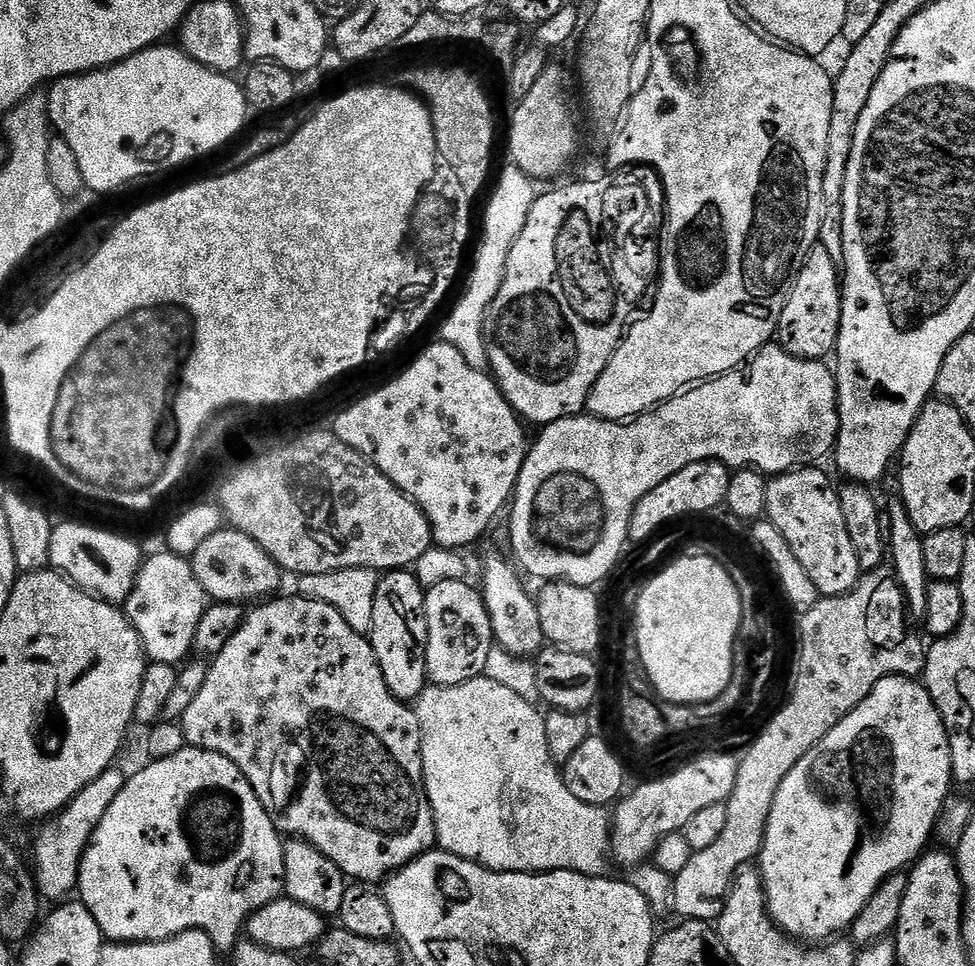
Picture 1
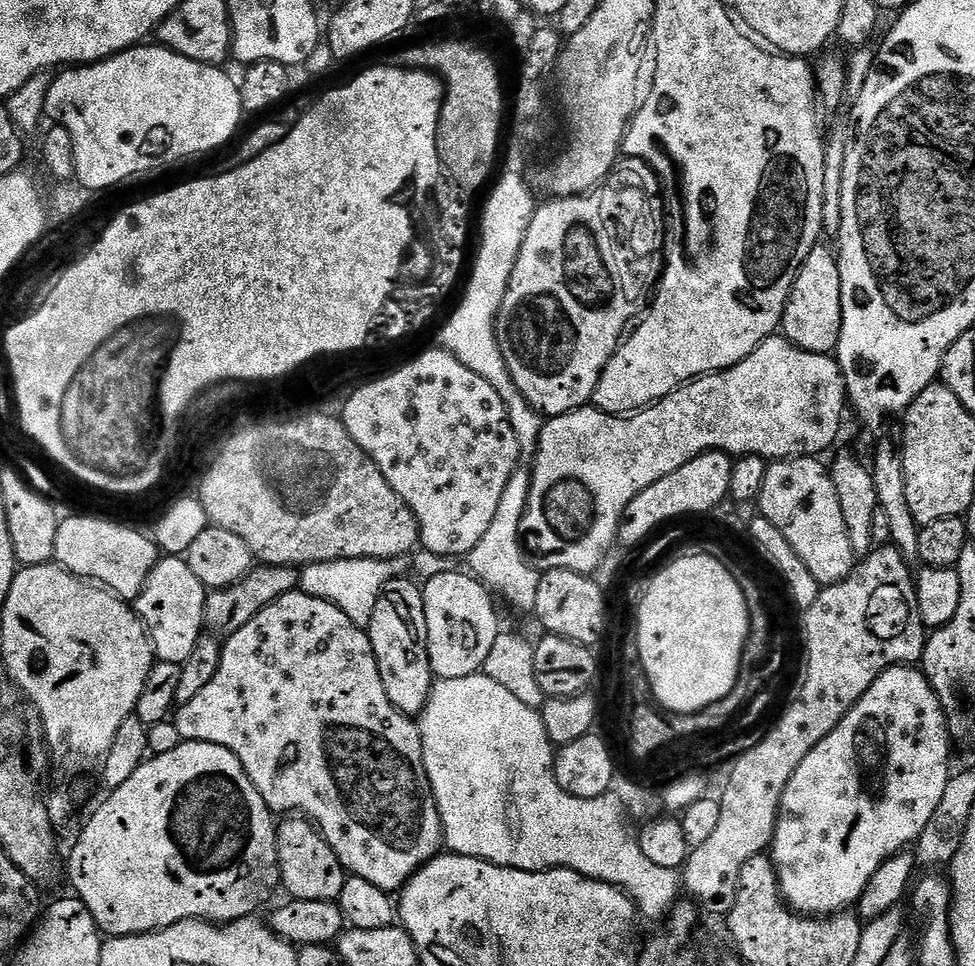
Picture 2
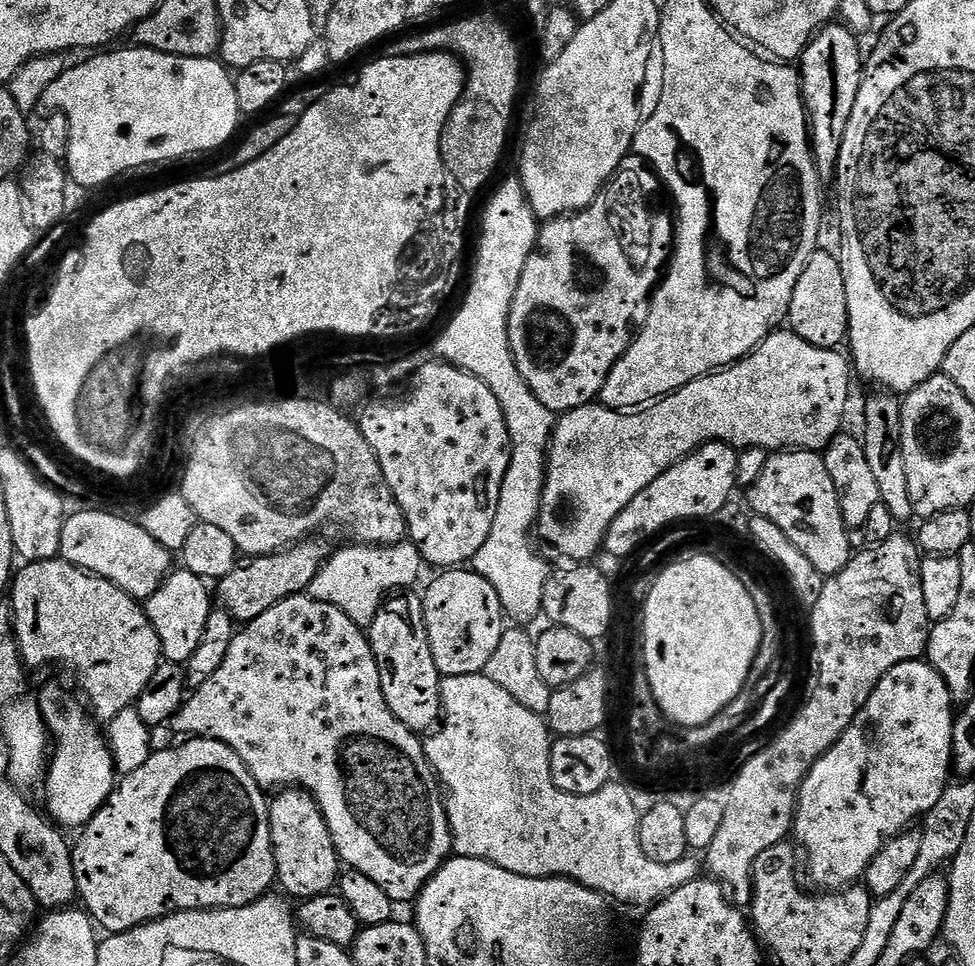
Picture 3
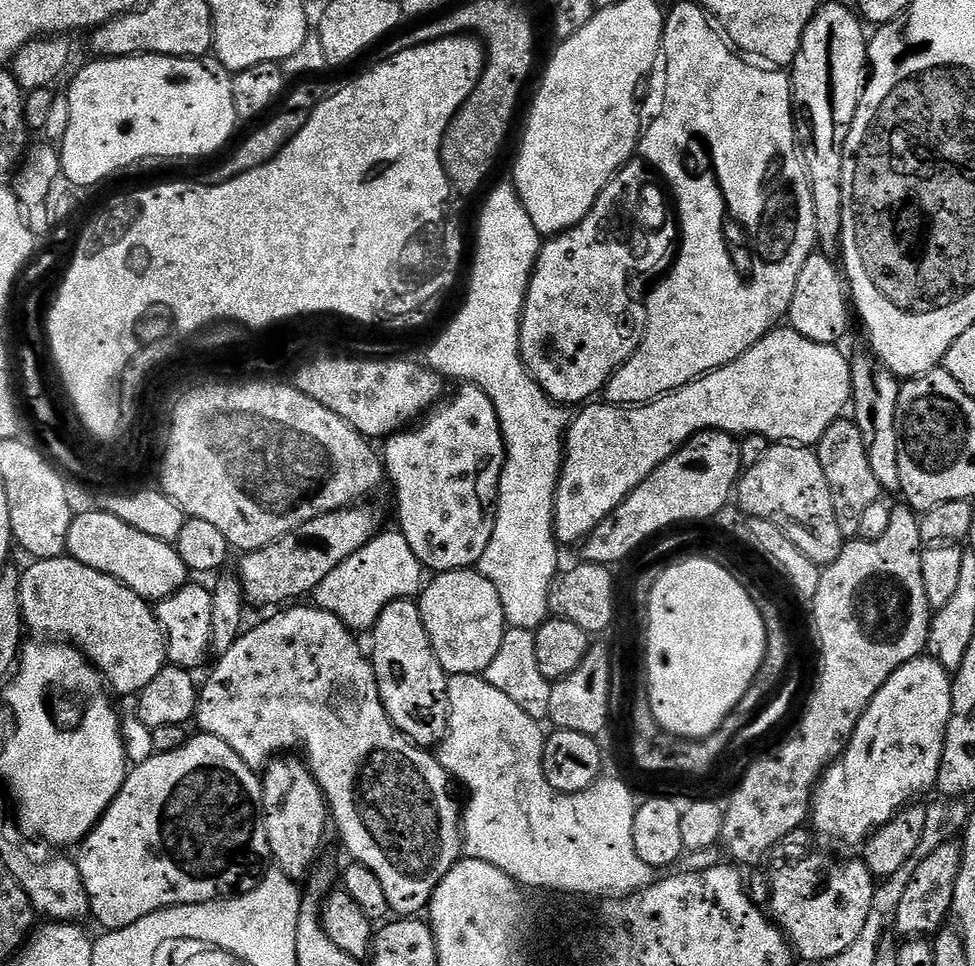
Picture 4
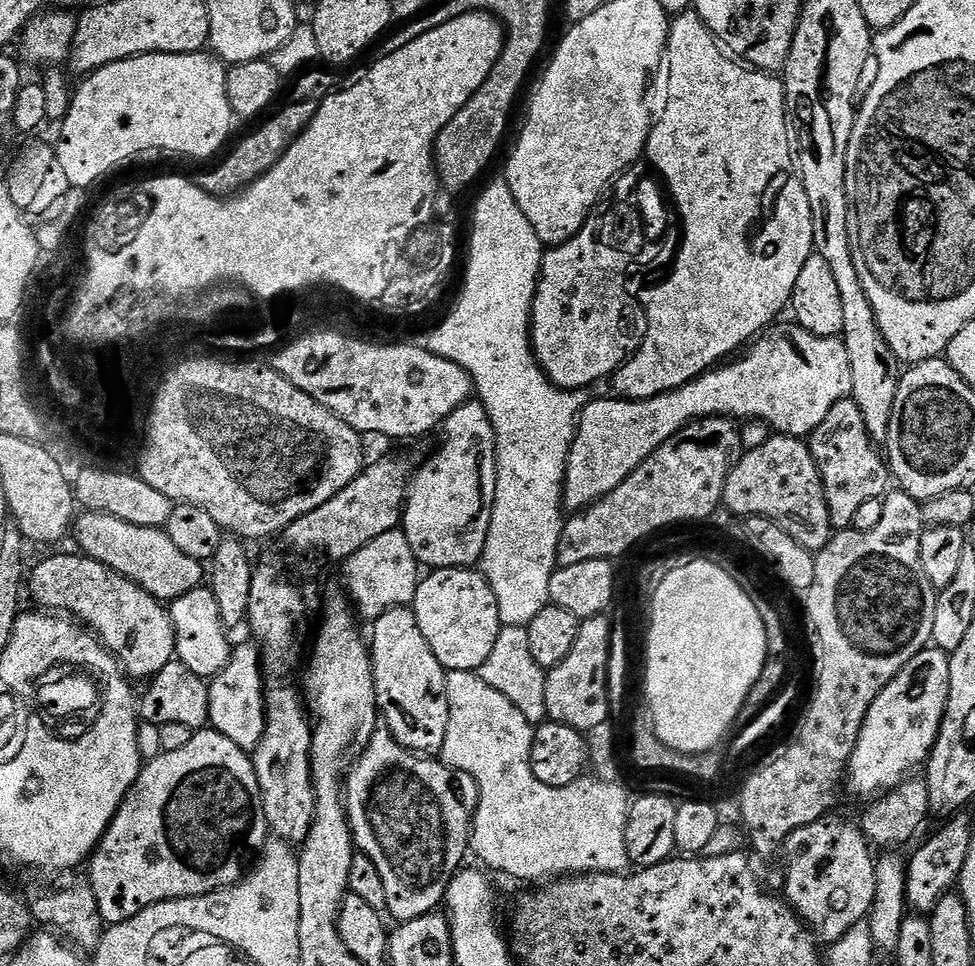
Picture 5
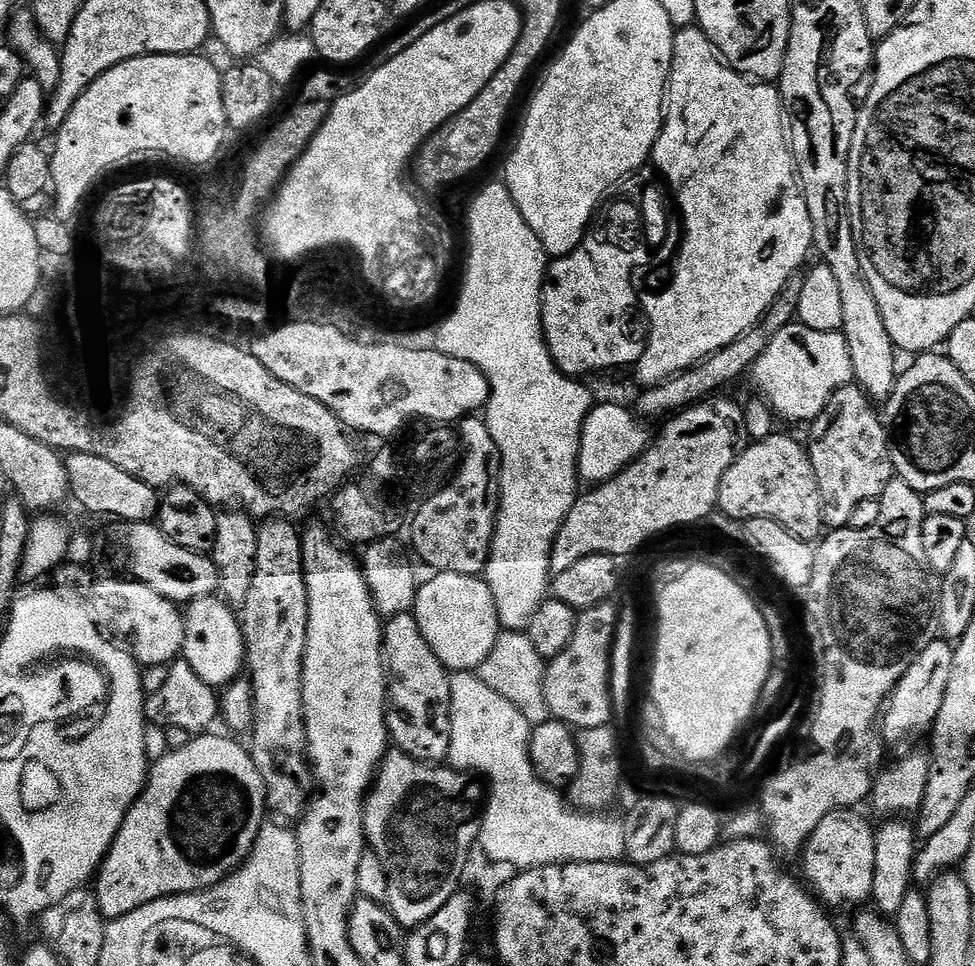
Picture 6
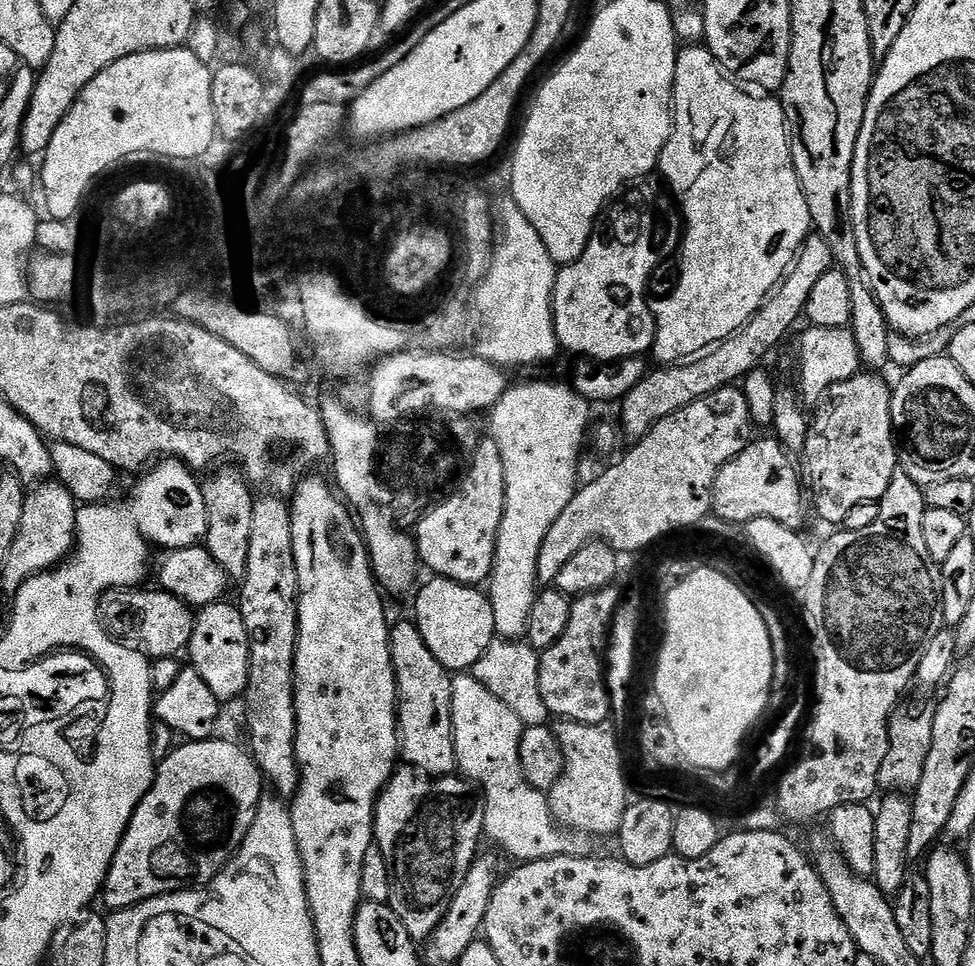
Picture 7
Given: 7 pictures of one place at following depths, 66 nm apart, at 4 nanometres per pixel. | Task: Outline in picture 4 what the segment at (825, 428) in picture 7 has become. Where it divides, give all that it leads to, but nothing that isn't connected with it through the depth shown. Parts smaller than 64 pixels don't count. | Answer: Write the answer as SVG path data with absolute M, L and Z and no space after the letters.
M838 419L832 423L830 430L826 430L826 434L822 434L814 451L818 462L822 462L826 482L830 482L838 526L846 538L855 537L858 522L862 522L862 510L866 510L870 502L881 499L882 496L878 478L874 478L874 470L870 470L870 458L866 454L866 442L862 442L862 430L858 430L855 419Z

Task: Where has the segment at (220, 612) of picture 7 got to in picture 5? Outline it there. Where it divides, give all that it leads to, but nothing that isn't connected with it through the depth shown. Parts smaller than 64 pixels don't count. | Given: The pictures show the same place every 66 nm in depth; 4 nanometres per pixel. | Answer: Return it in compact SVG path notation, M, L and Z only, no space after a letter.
M201 586L182 594L182 598L171 601L168 613L176 631L175 659L194 670L194 674L211 678L216 676L232 658L233 645L228 644L229 633L218 614L218 598L214 598L211 587Z

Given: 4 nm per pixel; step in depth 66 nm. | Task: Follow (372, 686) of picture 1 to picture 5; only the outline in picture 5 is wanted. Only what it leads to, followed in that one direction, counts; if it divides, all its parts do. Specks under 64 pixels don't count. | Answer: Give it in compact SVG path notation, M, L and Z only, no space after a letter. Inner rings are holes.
M255 643L236 644L232 658L216 676L211 677L210 714L208 724L211 731L220 732L230 742L237 744L243 752L255 752L264 734L264 677L262 675L262 652ZM377 730L363 752L364 757L351 765L346 776L346 807L352 838L357 849L382 874L387 915L392 915L396 922L417 920L445 903L450 882L461 871L464 855L469 855L472 817L480 801L480 788L470 774L455 772L439 759L404 748L387 730Z

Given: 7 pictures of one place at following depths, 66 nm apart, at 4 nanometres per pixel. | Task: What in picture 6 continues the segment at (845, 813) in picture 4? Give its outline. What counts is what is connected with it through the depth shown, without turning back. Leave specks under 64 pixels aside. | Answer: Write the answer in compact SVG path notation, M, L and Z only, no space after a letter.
M947 639L932 640L930 646L926 646L926 650L922 650L922 654L918 654L918 658L913 660L910 670L906 670L882 709L884 736L890 743L904 744L915 736L927 737L931 733L938 718L938 710L942 708L946 682L950 682L953 651L953 645Z

